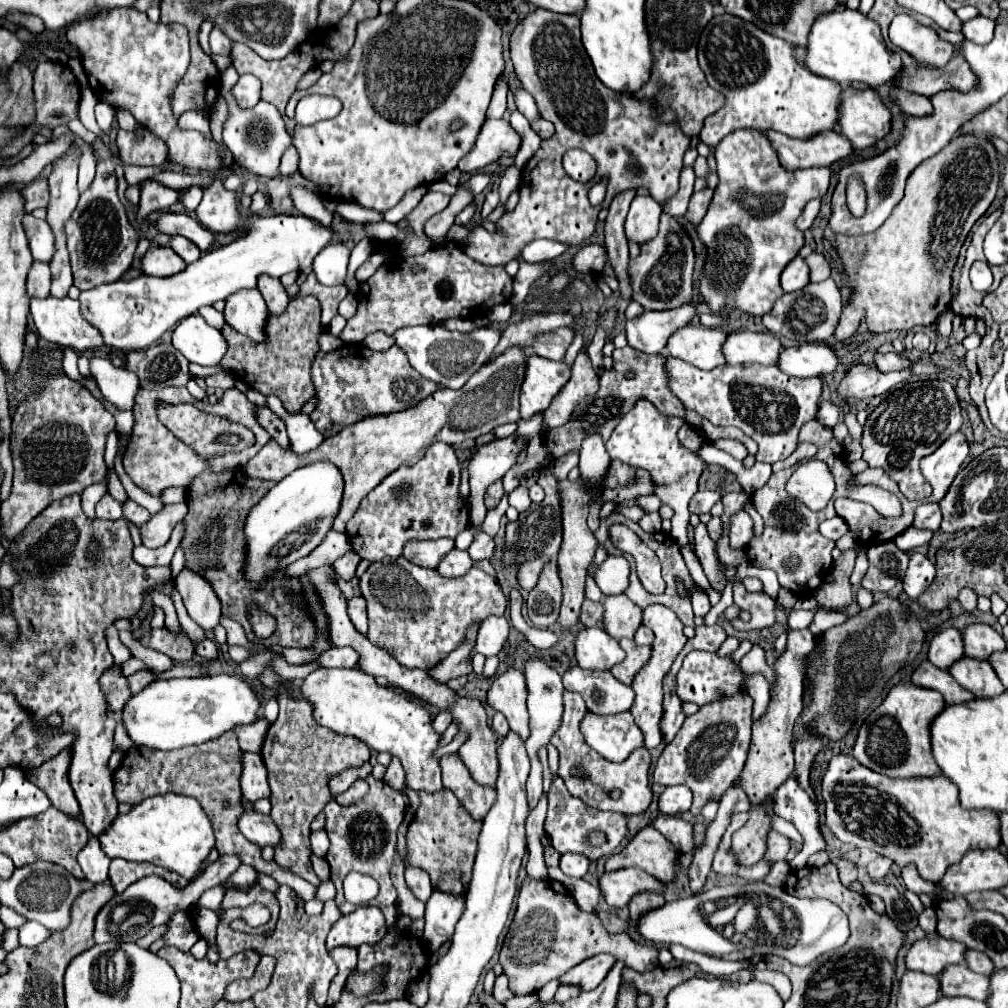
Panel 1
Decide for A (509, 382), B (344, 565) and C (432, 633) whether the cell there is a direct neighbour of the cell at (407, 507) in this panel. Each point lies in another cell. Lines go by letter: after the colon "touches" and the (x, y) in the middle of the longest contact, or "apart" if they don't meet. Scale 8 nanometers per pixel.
A: touches (391, 473)
B: touches (356, 553)
C: touches (385, 558)

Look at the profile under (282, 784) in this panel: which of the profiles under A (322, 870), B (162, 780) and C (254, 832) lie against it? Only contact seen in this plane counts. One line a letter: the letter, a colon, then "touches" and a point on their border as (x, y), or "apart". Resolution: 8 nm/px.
A: touches (313, 869)
B: touches (293, 873)
C: touches (279, 830)

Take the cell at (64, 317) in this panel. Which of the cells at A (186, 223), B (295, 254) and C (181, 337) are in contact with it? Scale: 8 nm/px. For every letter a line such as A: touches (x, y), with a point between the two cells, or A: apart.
A: apart
B: touches (90, 322)
C: apart

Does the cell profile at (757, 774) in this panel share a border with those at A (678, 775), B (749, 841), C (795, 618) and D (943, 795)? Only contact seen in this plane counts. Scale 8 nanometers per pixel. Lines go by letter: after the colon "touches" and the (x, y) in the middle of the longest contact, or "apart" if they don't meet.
A: touches (747, 752)
B: touches (760, 803)
C: touches (798, 628)
D: apart

